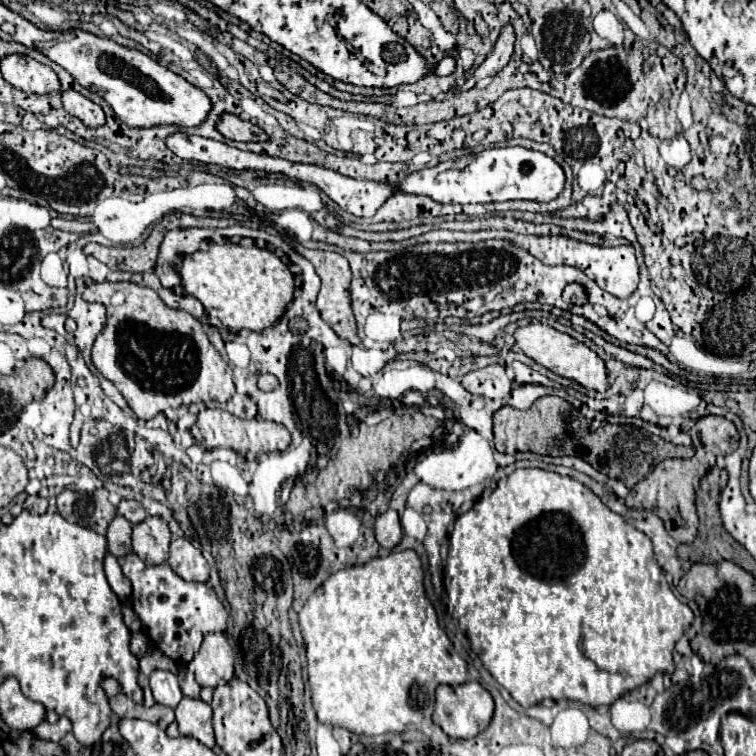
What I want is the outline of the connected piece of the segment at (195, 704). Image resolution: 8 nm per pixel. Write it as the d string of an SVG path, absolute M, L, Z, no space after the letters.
M183 696L181 704L175 708L179 732L183 736L195 738L207 748L215 746L213 726L211 726L211 706L201 698L187 698Z

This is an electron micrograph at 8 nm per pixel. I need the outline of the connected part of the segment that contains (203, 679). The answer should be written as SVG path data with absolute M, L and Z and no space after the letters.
M213 632L205 636L199 652L189 664L189 670L193 670L201 686L217 688L233 678L234 662L233 648L229 646L225 632Z

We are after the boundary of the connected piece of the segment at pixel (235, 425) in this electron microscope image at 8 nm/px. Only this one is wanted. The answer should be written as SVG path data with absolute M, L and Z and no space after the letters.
M236 394L228 401L237 400L237 408L235 410L219 410L219 408L203 408L199 412L194 427L190 430L192 436L198 443L205 445L210 450L214 448L231 448L239 454L249 454L255 456L259 452L275 452L275 450L287 450L287 446L291 444L291 434L283 424L277 422L267 422L267 420L243 420L246 418L242 397Z

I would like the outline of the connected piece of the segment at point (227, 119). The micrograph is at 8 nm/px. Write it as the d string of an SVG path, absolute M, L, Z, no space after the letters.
M221 114L219 122L217 122L217 130L229 138L229 140L237 140L237 142L263 142L267 140L267 134L251 124L251 122L245 122L241 118L237 118L235 114Z

